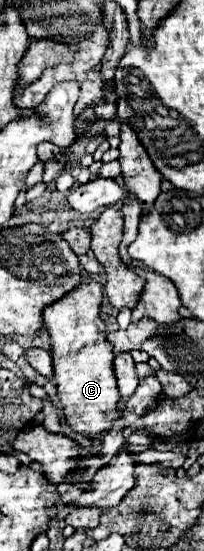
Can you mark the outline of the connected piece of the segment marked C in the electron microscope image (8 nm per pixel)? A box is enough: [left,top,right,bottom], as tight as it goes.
[43,277,119,437]

